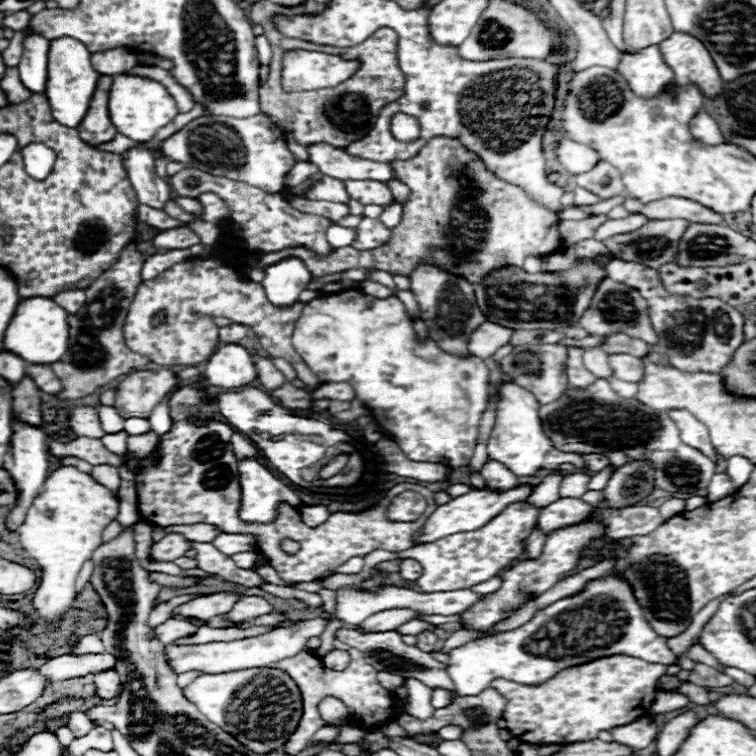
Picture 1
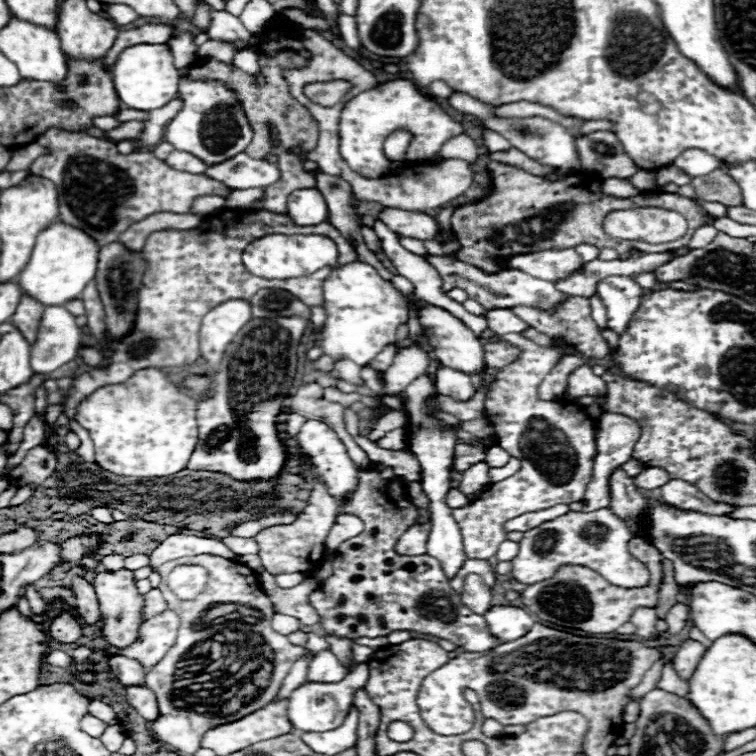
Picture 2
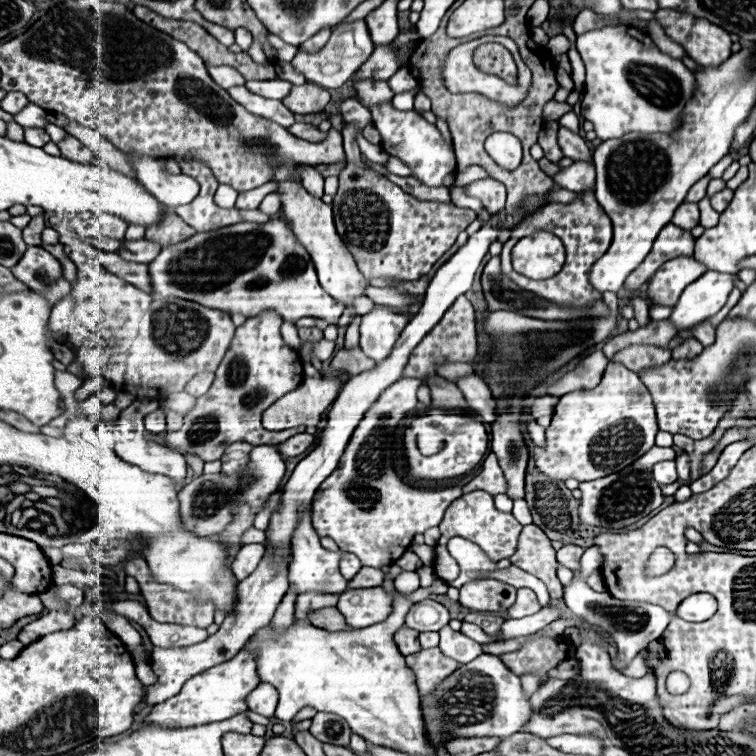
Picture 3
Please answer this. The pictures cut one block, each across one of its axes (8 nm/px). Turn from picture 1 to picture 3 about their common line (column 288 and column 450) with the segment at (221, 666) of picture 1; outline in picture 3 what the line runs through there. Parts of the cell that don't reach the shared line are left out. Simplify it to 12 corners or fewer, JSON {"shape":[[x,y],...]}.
{"shape":[[450,626],[440,630],[440,650],[468,664],[482,646]]}

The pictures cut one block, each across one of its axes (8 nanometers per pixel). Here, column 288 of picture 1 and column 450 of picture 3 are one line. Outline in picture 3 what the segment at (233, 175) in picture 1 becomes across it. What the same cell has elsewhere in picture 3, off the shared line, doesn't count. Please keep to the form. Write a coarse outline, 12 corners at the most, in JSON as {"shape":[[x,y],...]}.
{"shape":[[370,108],[384,152],[442,186],[454,150],[420,114]]}

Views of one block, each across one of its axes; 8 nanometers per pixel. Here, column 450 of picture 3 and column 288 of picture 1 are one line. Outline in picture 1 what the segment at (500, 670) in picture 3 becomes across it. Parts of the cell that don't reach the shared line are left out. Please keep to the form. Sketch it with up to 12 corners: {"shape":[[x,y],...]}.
{"shape":[[276,668],[202,674],[184,696],[246,748],[286,744],[302,718]]}

